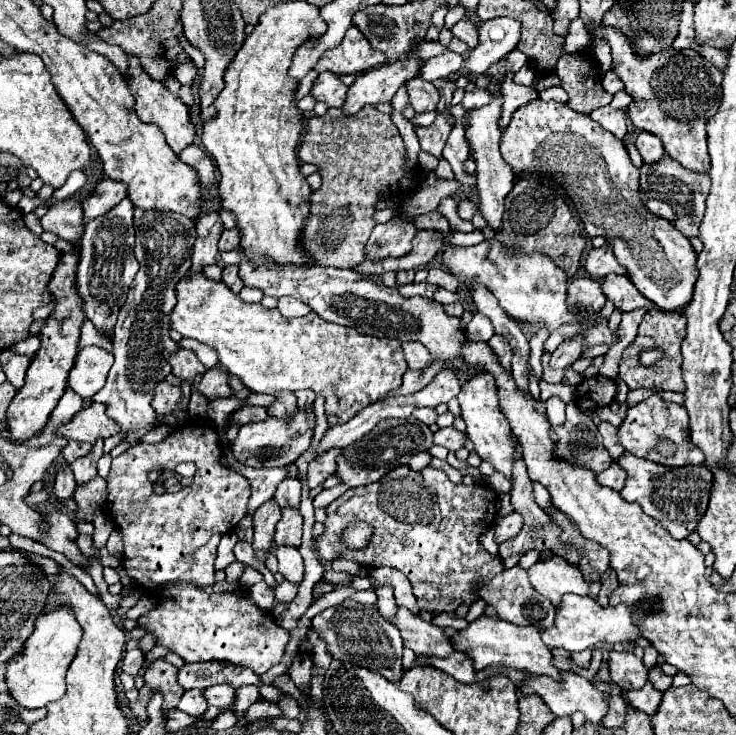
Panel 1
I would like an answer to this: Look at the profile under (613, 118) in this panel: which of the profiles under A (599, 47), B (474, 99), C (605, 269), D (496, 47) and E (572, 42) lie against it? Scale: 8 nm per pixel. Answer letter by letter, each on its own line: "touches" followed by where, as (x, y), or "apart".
A: apart
B: apart
C: apart
D: apart
E: apart

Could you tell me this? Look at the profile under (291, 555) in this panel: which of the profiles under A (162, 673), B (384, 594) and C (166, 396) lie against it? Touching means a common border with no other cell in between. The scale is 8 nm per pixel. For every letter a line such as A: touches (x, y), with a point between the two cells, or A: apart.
A: apart
B: apart
C: apart

